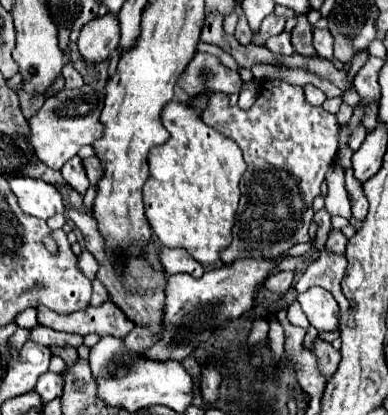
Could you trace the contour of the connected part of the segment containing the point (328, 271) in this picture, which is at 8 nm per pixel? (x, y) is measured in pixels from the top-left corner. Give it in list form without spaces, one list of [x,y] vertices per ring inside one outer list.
[[[323,249],[321,257],[309,265],[309,269],[303,273],[303,277],[299,279],[299,283],[295,285],[295,289],[297,289],[297,293],[303,293],[309,287],[319,285],[319,287],[327,289],[335,297],[335,301],[341,307],[341,313],[345,313],[347,307],[349,307],[349,303],[343,297],[341,287],[339,287],[343,275],[345,275],[345,269],[347,269],[347,259],[345,257],[331,255],[331,251]]]

